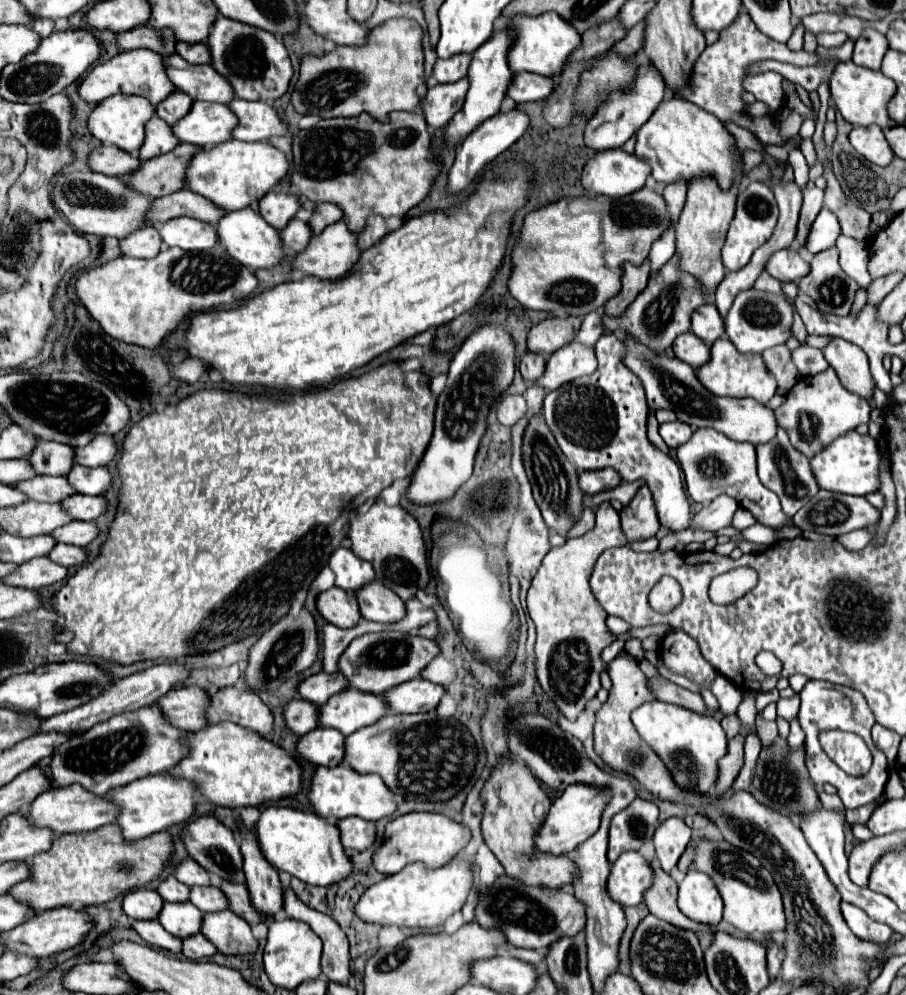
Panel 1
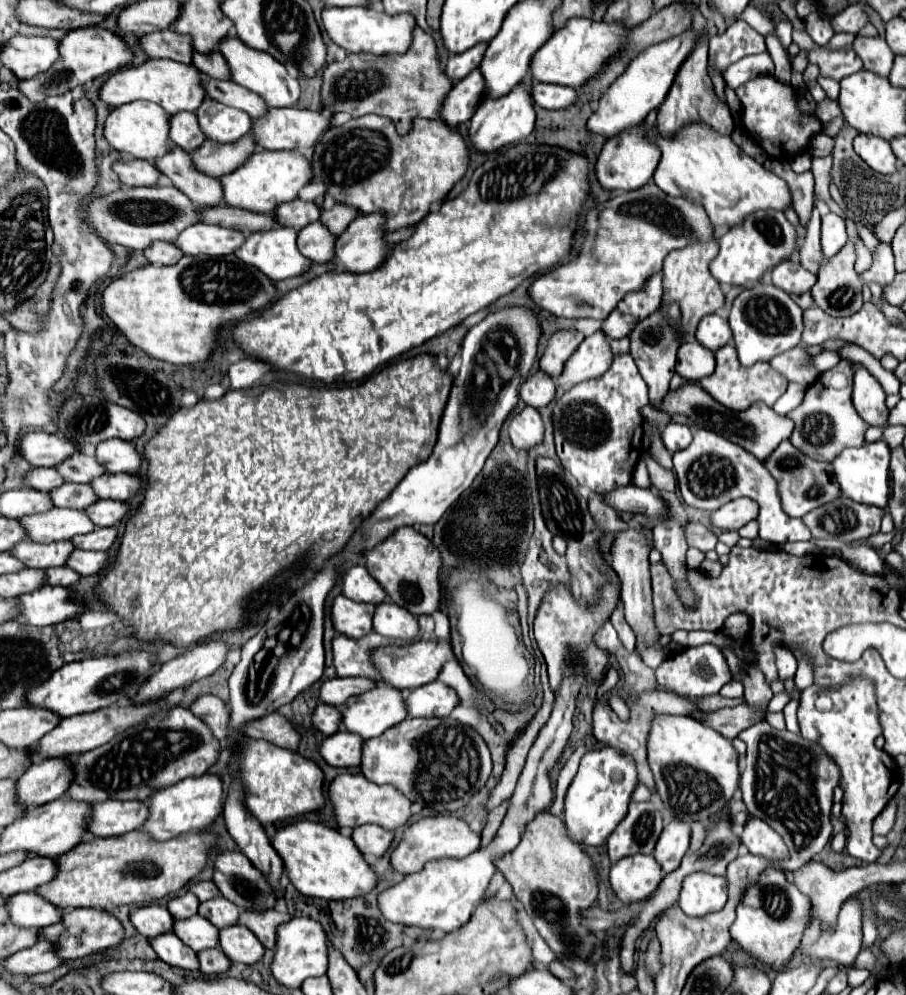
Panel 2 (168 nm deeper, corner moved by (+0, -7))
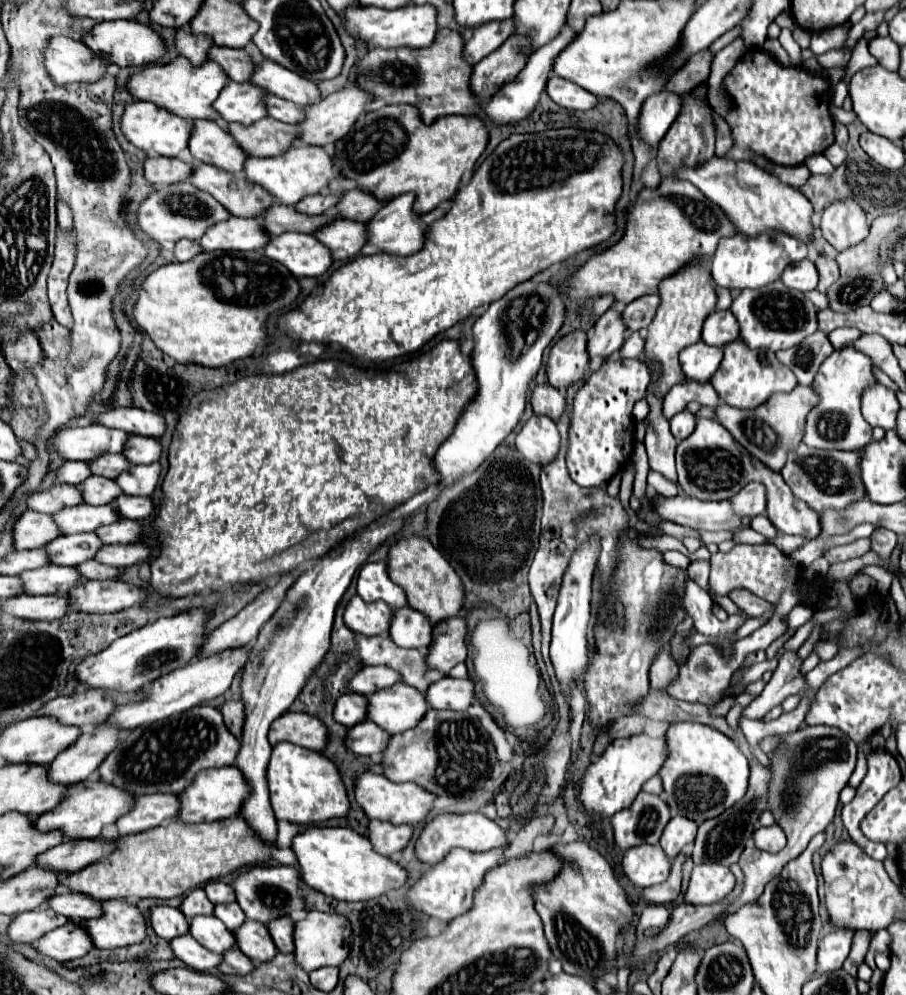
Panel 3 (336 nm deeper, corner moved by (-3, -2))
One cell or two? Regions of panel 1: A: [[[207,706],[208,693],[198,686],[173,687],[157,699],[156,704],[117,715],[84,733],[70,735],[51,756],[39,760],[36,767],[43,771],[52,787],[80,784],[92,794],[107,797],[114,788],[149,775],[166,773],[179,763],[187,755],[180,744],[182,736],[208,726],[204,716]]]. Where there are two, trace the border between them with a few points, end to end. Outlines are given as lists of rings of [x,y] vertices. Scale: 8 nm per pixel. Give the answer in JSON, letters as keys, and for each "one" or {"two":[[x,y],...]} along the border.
{"A":{"two":[[156,704],[164,717],[172,725],[185,729],[188,732]]}}

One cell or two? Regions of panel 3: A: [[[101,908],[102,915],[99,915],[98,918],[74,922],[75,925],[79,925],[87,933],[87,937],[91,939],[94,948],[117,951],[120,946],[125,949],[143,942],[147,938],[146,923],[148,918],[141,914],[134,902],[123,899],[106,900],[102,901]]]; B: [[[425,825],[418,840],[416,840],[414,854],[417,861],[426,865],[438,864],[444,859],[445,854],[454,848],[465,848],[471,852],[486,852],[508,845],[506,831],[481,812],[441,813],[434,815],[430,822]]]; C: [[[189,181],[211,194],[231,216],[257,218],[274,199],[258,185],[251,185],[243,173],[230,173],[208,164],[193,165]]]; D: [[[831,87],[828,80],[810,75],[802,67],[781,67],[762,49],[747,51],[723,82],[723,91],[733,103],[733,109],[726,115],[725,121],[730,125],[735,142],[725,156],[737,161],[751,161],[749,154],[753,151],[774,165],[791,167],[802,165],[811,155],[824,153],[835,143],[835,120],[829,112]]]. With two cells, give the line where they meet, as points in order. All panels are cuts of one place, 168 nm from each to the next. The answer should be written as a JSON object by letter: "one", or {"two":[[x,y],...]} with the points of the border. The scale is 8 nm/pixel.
{"A":"one","B":"one","C":"one","D":"one"}

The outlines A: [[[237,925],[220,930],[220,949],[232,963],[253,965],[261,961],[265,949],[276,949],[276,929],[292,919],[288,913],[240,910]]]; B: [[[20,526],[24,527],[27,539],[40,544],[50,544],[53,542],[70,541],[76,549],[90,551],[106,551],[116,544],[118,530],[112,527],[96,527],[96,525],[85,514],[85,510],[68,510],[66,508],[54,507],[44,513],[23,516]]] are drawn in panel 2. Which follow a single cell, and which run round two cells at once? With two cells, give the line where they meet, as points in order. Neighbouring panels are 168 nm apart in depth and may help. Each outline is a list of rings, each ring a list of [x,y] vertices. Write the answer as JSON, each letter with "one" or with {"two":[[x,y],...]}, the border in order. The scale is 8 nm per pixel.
{"A":{"two":[[237,924],[246,926],[266,948]]},"B":{"two":[[96,527],[86,533],[76,534],[70,539]]}}

